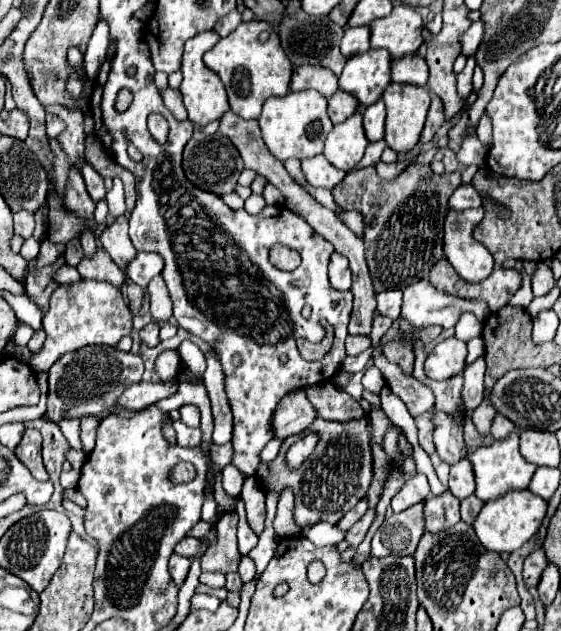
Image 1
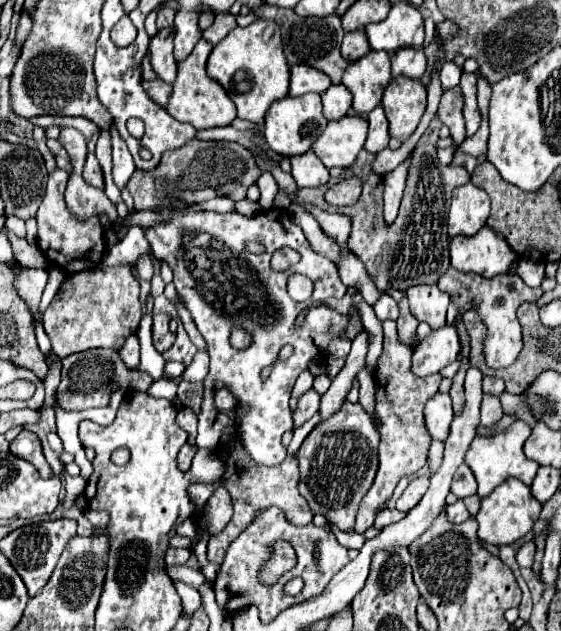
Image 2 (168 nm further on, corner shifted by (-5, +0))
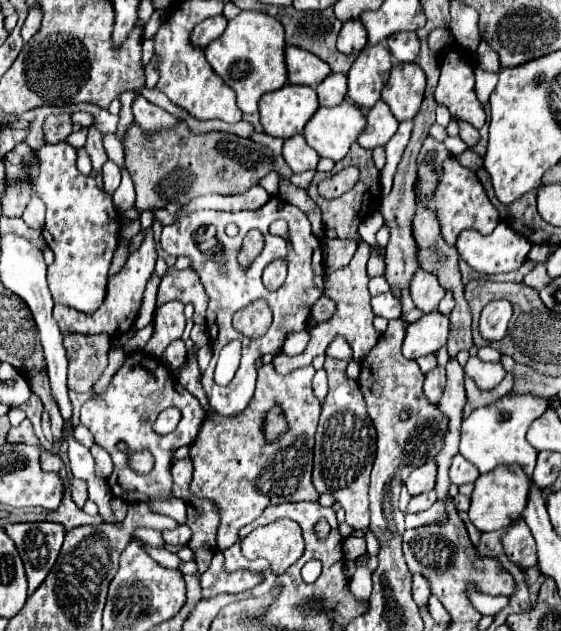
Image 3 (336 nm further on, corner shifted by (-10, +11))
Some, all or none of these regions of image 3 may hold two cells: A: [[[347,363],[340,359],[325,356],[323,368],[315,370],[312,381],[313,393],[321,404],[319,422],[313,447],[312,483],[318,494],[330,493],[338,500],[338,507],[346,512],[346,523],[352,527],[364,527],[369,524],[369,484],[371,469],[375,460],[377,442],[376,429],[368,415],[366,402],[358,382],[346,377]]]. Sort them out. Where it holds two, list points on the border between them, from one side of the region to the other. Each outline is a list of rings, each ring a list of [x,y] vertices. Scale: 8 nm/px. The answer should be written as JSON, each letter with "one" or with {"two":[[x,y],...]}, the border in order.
{"A":{"two":[[323,367],[326,373],[328,388],[322,404]]}}

